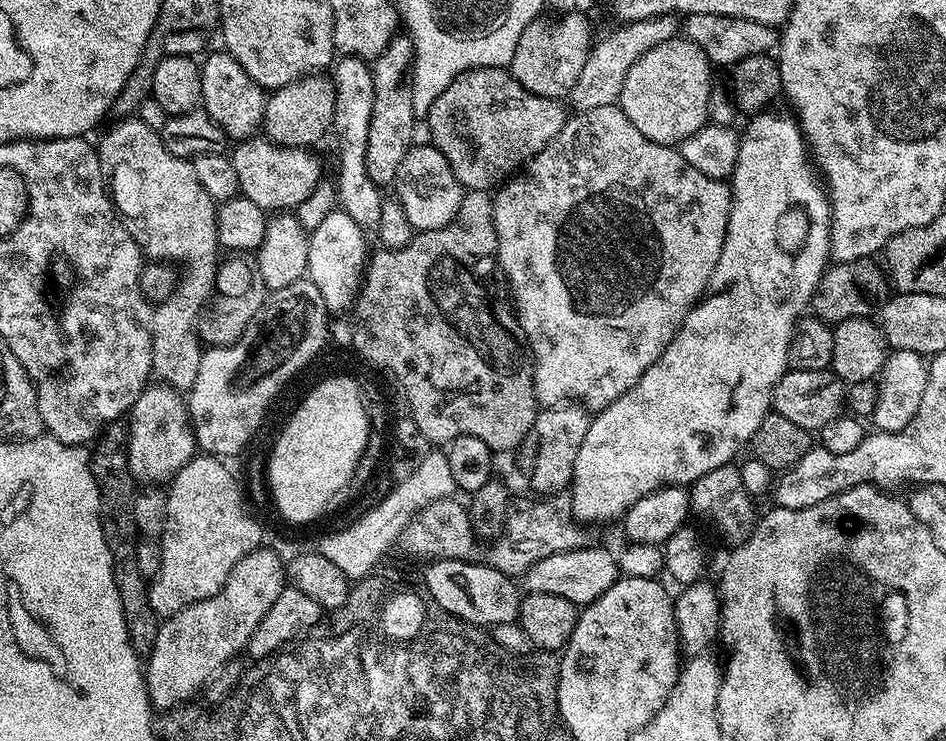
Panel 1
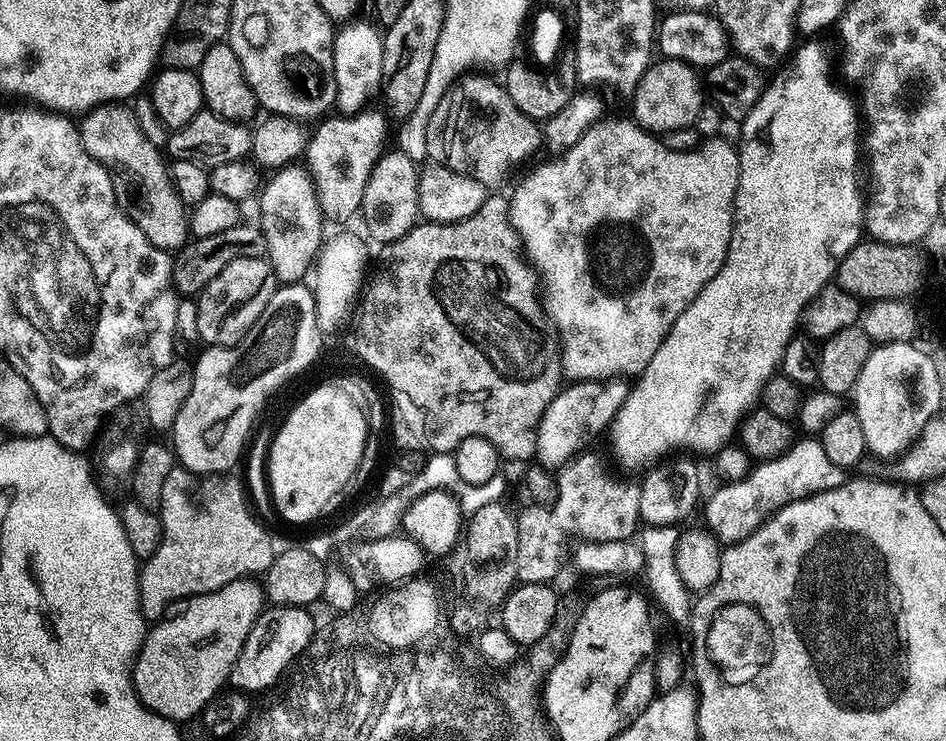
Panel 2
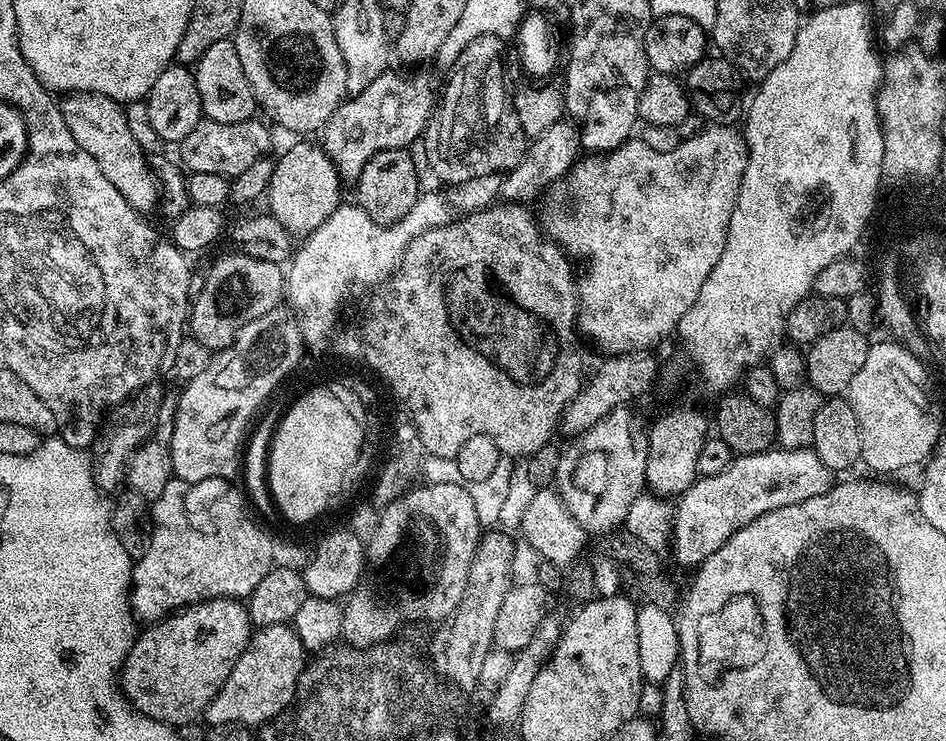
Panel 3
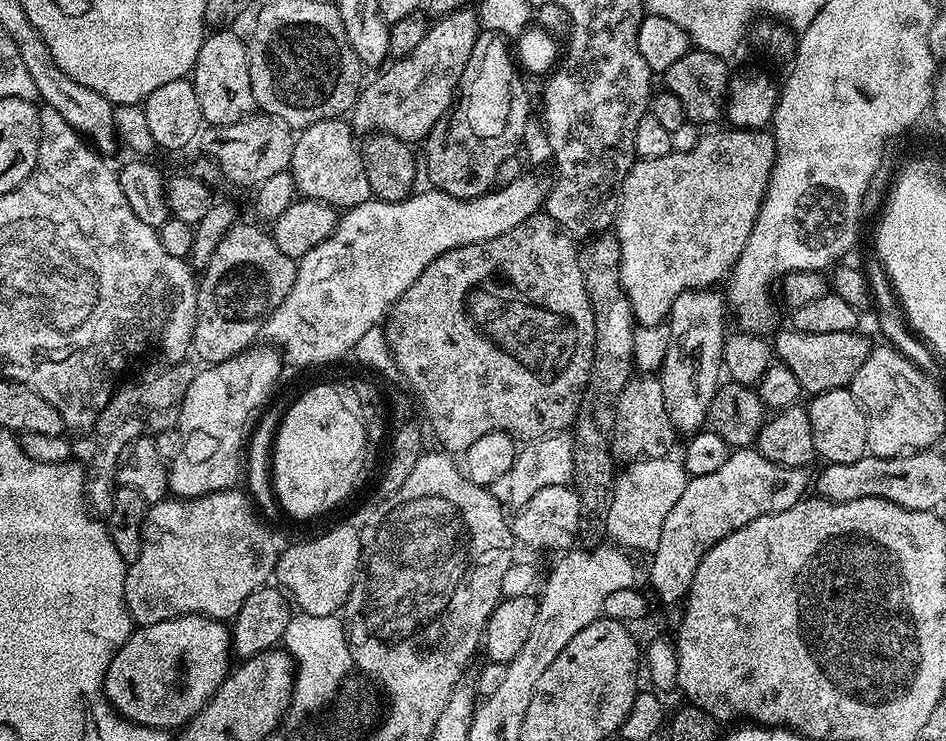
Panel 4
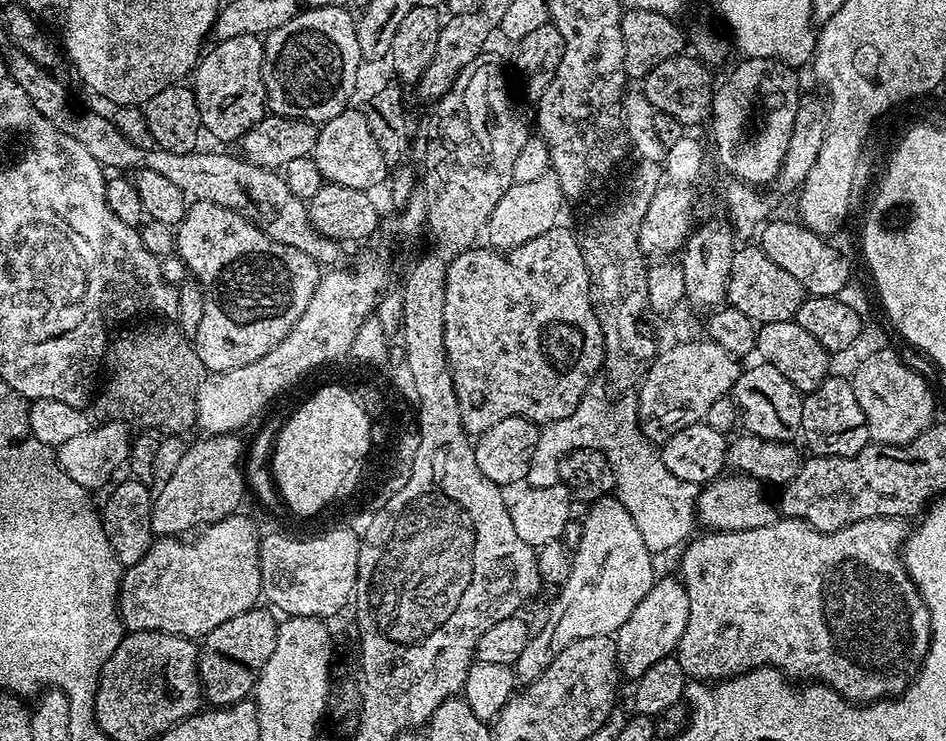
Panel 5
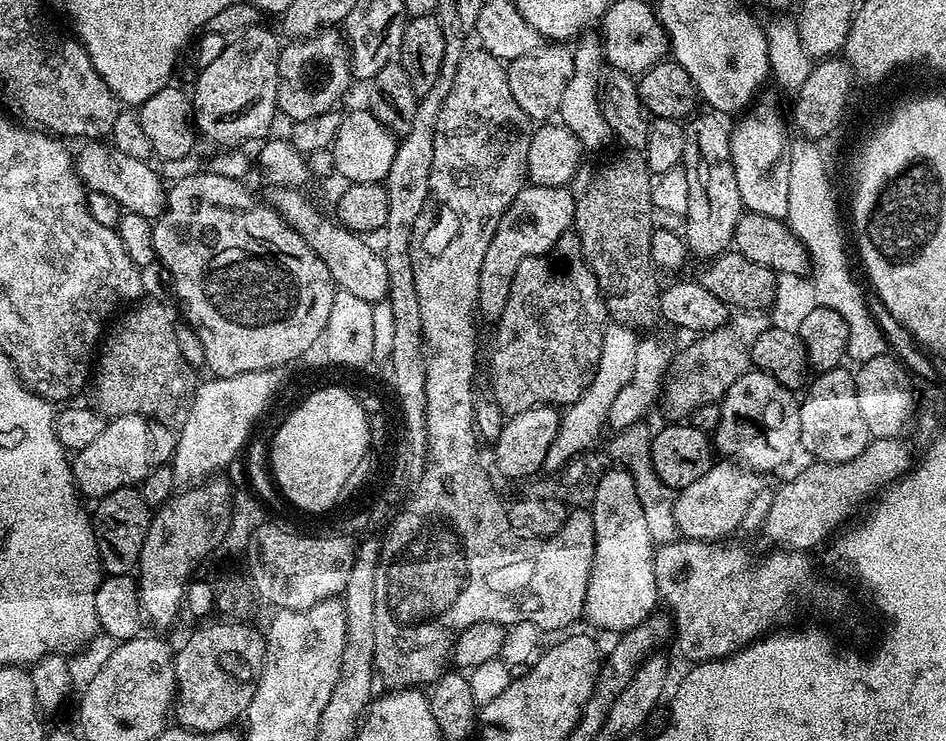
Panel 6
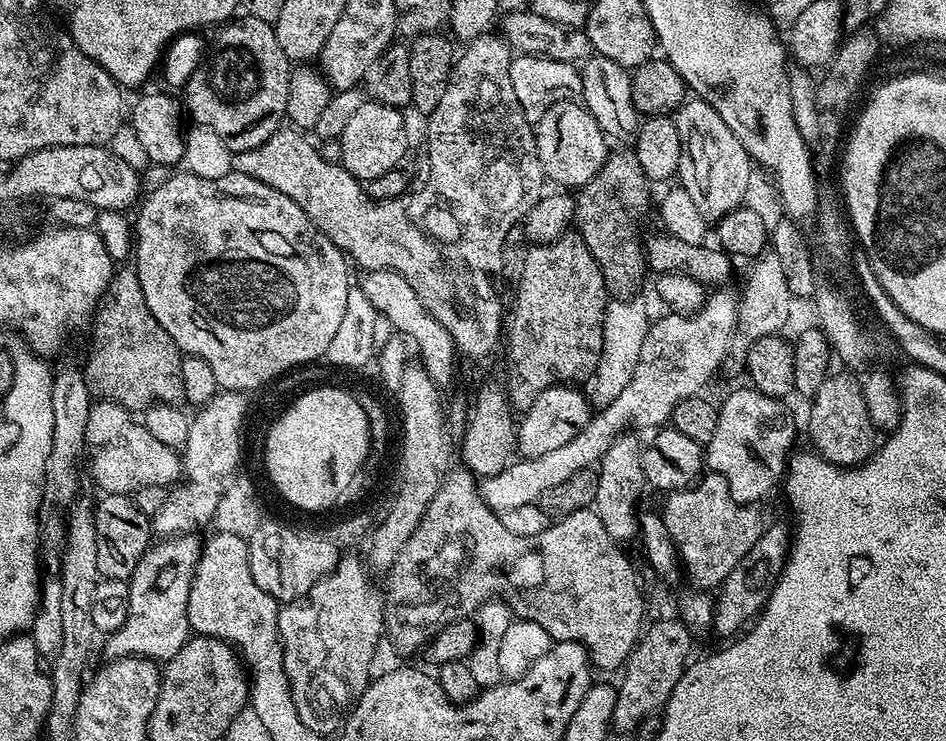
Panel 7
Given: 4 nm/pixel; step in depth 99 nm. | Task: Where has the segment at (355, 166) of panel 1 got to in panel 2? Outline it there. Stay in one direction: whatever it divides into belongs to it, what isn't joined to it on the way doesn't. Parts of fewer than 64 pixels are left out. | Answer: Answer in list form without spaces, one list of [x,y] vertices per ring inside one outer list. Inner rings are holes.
[[[361,18],[345,23],[344,28],[332,37],[334,54],[335,109],[341,115],[359,114],[376,94],[381,91],[382,46],[384,38],[381,29],[375,23],[367,24]]]

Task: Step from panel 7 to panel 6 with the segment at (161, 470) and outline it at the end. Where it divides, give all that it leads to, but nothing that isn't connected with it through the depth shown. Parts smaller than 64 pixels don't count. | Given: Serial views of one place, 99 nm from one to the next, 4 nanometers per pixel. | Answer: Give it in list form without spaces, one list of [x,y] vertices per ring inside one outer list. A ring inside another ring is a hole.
[[[138,414],[111,417],[105,423],[102,434],[88,446],[71,457],[72,479],[81,497],[99,498],[108,496],[119,488],[131,488],[147,478],[154,460],[149,421]],[[152,460],[152,462],[151,462]],[[149,463],[149,464],[148,464]]]

